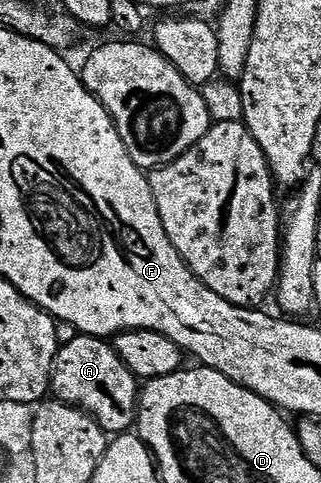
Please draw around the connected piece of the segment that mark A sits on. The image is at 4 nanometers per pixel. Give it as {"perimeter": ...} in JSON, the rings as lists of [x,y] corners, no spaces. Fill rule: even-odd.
{"perimeter":[[[79,334],[76,341],[61,346],[52,363],[50,391],[59,402],[92,416],[106,433],[128,433],[133,430],[141,388],[136,375],[122,365],[122,357],[118,357],[107,338]]]}

